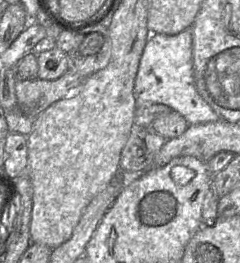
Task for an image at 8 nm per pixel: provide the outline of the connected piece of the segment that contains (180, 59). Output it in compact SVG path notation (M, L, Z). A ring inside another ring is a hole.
M186 29L176 35L150 35L139 62L134 82L134 96L136 108L163 104L180 113L189 125L221 119L200 96L195 85L191 29Z

